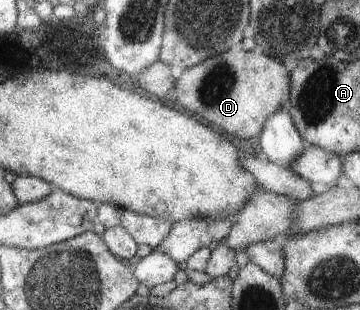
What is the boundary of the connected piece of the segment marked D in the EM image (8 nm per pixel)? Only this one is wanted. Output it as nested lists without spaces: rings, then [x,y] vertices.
[[[231,47],[225,53],[206,57],[182,71],[156,59],[130,79],[137,79],[139,87],[153,97],[163,97],[171,89],[171,101],[189,115],[201,115],[203,121],[233,137],[254,140],[262,130],[265,118],[283,102],[287,103],[288,74],[278,59]]]

